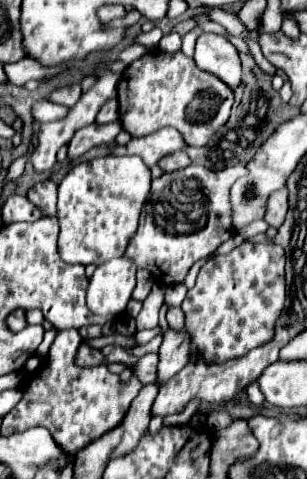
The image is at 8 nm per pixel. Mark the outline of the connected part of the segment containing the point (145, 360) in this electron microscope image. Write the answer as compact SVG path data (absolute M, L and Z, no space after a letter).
M149 353L139 358L137 364L130 370L142 384L151 384L152 382L157 382L156 365L158 362L158 353Z

